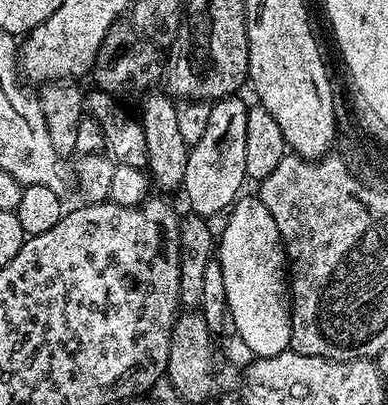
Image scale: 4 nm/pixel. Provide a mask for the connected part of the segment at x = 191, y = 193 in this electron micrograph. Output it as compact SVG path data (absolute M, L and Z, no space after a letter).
M230 95L220 98L211 104L211 116L207 122L207 132L197 145L189 150L187 159L187 175L183 186L183 194L189 200L194 214L201 219L212 219L216 213L224 214L232 206L242 192L241 184L246 184L247 178L247 115L250 106L240 101L240 96Z

